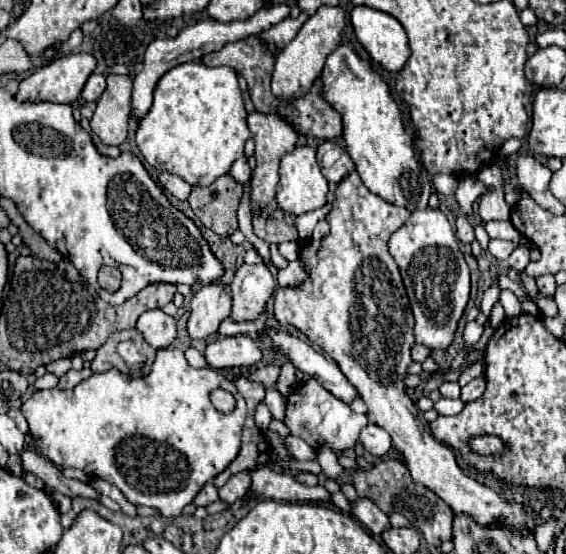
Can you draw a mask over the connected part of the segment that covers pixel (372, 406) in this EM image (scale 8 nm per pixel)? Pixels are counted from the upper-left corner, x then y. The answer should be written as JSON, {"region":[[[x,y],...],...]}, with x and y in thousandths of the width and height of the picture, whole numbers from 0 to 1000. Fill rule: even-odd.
{"region":[[[629,309],[615,312],[597,330],[590,356],[594,359],[590,359],[587,381],[576,392],[576,399],[583,403],[583,424],[565,439],[541,435],[530,449],[530,468],[537,471],[541,489],[548,493],[548,504],[527,518],[488,522],[488,532],[484,532],[488,576],[495,579],[495,587],[516,587],[530,594],[551,619],[565,623],[569,634],[597,655],[601,670],[611,677],[611,684],[629,699],[633,713],[643,720],[650,735],[647,753],[689,782],[693,803],[714,821],[714,836],[724,847],[728,865],[735,872],[746,872],[749,879],[763,883],[777,901],[784,901],[784,908],[799,915],[802,926],[827,926],[848,948],[894,944],[908,955],[919,955],[919,951],[940,955],[940,933],[929,926],[929,919],[919,908],[898,908],[894,901],[887,901],[887,894],[880,894],[866,879],[848,875],[845,868],[816,854],[816,847],[802,829],[802,814],[749,774],[749,764],[739,753],[739,735],[728,727],[710,691],[714,677],[721,673],[717,666],[728,655],[724,630],[731,623],[731,601],[728,601],[731,572],[721,551],[721,536],[714,525],[703,478],[686,457],[686,431],[700,413],[707,413],[721,399],[724,381],[717,374],[700,374],[693,366],[682,366],[668,352],[654,348]]]}

